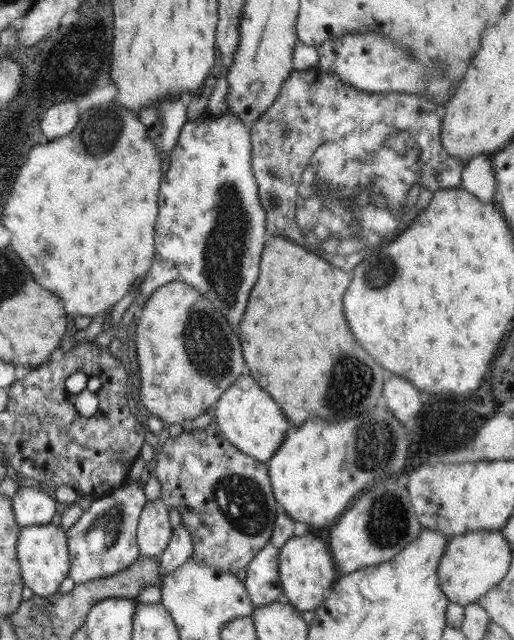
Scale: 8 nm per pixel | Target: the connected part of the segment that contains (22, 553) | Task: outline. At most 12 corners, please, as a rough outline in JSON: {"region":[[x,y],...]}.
{"region":[[23,527],[16,552],[24,587],[56,594],[68,578],[67,534]]}

